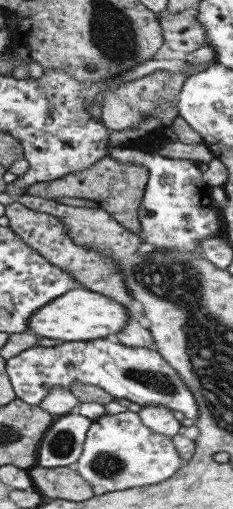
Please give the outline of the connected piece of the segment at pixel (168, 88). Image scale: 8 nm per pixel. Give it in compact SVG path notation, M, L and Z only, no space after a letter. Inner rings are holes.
M170 69L154 70L154 73L146 74L140 79L124 82L116 86L108 95L104 94L101 102L100 120L102 126L109 131L120 131L128 126L136 125L140 119L144 119L158 101L172 101L174 107L178 104L178 92L187 76L174 74Z

